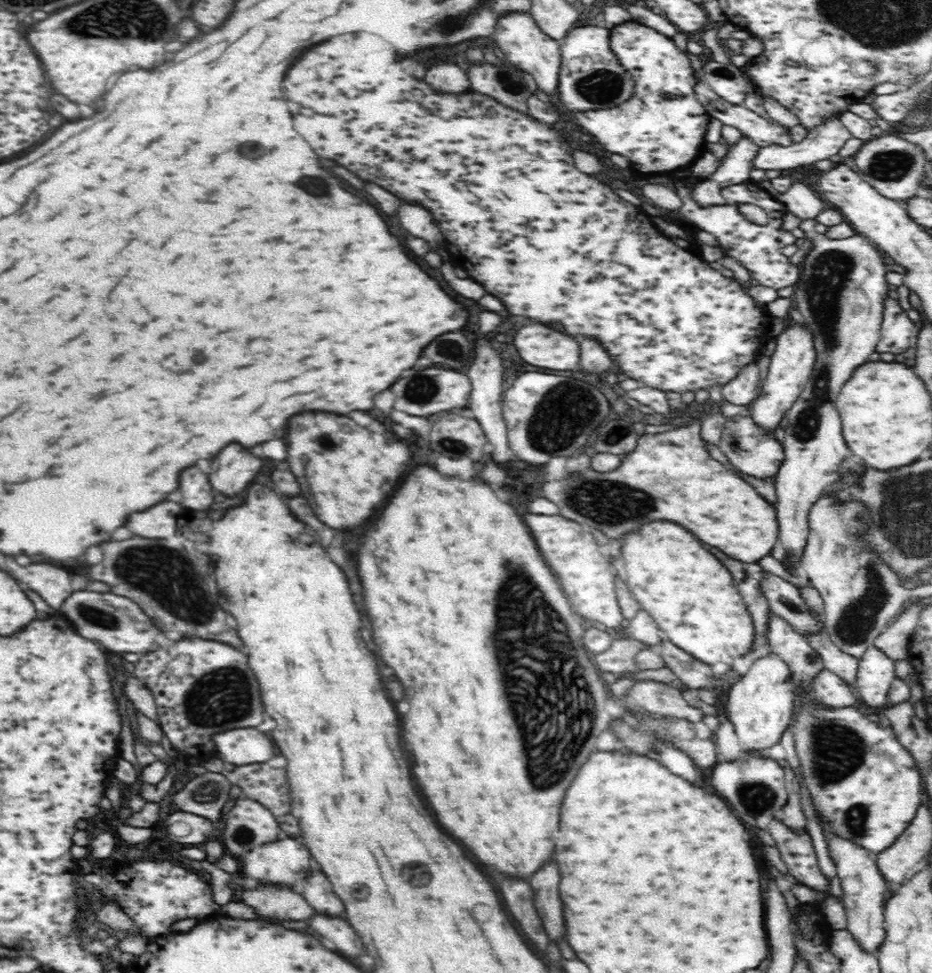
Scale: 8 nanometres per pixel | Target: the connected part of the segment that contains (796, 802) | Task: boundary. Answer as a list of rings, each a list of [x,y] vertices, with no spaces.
[[[784,763],[785,787],[788,793],[786,805],[782,806],[776,819],[780,819],[790,831],[794,833],[807,833],[808,819],[802,809],[802,799],[800,798],[800,785],[794,772]]]

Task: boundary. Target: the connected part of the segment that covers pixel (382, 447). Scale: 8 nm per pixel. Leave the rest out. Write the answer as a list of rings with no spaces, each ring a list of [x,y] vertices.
[[[306,412],[290,418],[288,466],[296,474],[304,496],[316,516],[336,528],[346,530],[362,526],[372,518],[372,510],[384,502],[384,494],[400,482],[400,474],[412,466],[412,452],[396,440],[382,424],[362,428],[346,416]]]

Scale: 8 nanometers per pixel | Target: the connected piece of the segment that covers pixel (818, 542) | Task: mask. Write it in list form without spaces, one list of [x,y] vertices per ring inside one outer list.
[[[831,492],[820,494],[808,514],[808,538],[804,546],[803,558],[800,560],[802,573],[806,574],[810,585],[816,589],[823,601],[825,628],[832,642],[841,650],[859,659],[865,650],[874,644],[889,623],[903,610],[906,600],[916,595],[916,591],[906,589],[896,571],[890,569],[877,554],[872,554],[868,546],[856,541],[856,530],[866,530],[872,522],[870,511],[864,503],[846,501],[841,505],[834,502]]]

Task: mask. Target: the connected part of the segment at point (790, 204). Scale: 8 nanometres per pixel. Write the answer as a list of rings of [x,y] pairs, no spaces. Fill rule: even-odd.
[[[792,183],[788,191],[778,194],[776,199],[802,221],[816,222],[816,218],[826,208],[823,199],[802,183]]]

